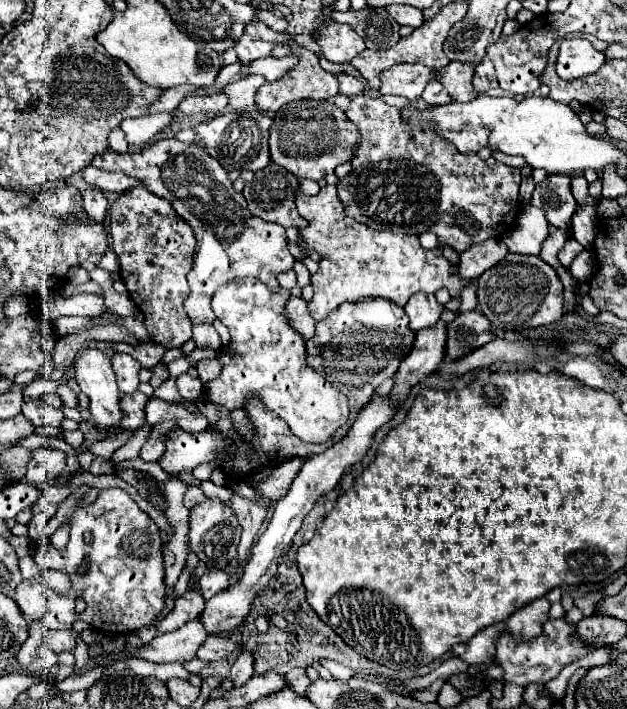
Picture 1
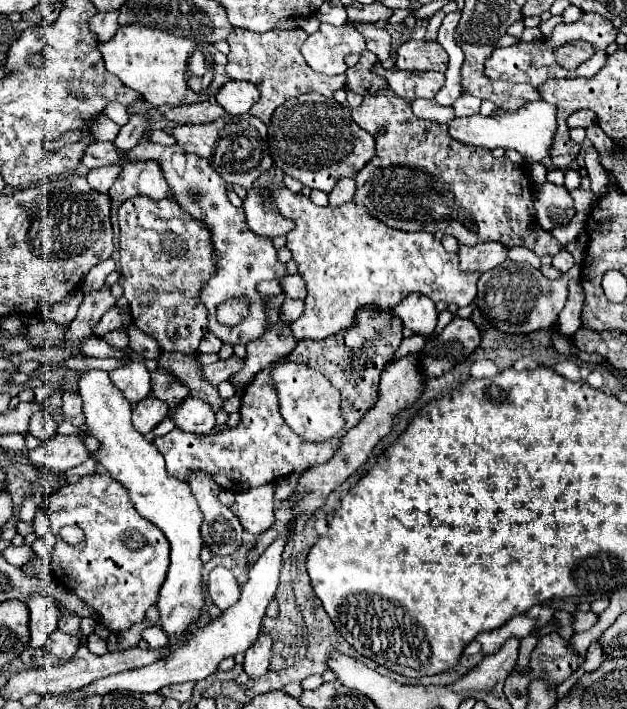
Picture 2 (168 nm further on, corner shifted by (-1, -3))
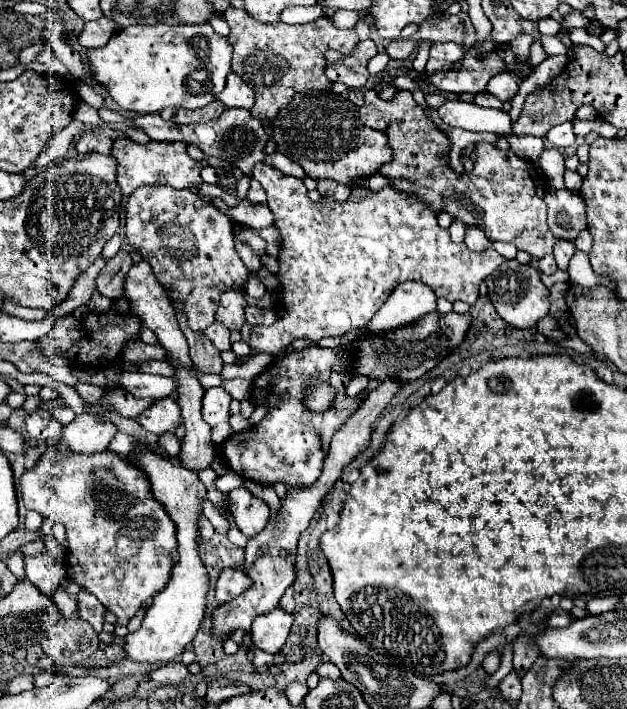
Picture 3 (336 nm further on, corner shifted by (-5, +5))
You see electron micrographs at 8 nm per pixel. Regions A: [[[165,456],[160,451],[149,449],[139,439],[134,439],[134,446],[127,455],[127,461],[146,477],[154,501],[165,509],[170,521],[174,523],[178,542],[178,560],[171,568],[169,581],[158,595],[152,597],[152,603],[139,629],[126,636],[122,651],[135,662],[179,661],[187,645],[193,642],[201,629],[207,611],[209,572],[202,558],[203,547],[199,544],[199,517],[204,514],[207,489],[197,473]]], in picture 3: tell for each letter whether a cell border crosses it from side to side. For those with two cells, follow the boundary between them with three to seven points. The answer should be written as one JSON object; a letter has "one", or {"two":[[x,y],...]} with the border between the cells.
{"A":"one"}

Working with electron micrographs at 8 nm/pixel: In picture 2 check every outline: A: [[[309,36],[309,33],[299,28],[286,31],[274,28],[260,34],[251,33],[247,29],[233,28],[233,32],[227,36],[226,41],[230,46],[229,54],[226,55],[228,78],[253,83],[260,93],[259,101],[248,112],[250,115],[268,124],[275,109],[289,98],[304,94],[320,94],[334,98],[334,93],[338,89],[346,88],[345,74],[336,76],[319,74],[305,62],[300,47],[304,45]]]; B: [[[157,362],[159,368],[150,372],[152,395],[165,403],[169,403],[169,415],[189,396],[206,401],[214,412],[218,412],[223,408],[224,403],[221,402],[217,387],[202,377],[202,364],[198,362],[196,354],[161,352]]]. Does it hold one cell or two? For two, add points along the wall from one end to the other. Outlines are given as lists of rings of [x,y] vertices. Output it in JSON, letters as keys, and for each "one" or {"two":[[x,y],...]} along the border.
{"A":"one","B":{"two":[[159,368],[169,371],[188,389],[190,395]]}}

